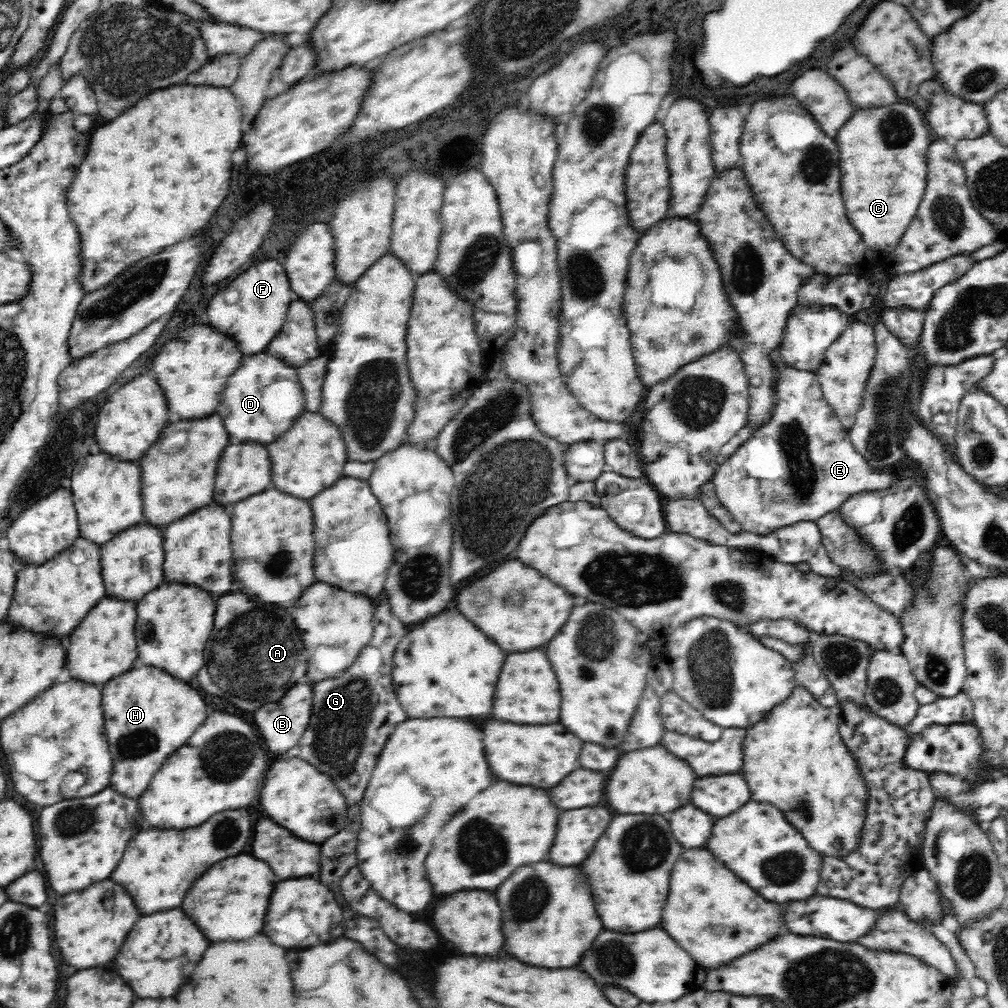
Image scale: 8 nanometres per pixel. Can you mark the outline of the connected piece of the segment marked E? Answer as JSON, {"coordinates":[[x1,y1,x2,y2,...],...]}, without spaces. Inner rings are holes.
{"coordinates":[[778,347,770,350,769,358,776,374,777,405,772,420,757,428,715,469,713,483,720,503,727,508,742,527,742,531,769,535,779,528,800,521,817,521,821,516,840,510,852,496,891,488,896,473,876,473,874,468,852,444,849,432,844,429,824,399,818,378,812,372,800,371,778,359]]}

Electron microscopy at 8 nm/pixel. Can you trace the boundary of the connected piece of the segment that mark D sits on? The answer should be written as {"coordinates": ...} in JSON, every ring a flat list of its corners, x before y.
{"coordinates":[[260,352,244,356,242,366,230,376,226,392,220,395,218,412,232,438,268,444,292,428,294,420,304,412,304,402,297,368,288,366,288,362,279,356]]}

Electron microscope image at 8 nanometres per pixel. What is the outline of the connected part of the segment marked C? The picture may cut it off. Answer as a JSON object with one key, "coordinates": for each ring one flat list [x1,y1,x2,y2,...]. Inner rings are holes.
{"coordinates":[[895,102,888,106,880,106,878,108,862,108,854,111,854,114,845,122,845,125,837,132,835,141,837,142,840,152,840,170,842,170,842,196,846,200,846,214,848,220,854,225,854,228,862,235,862,240,868,245,871,259,873,263,879,257,887,257,892,254,897,244,900,242,908,224,914,220,916,212,918,212,918,204,922,202,925,195,927,185,926,176,928,176,927,152,928,147,936,140,936,136,929,128,924,113,914,104,906,102]]}

